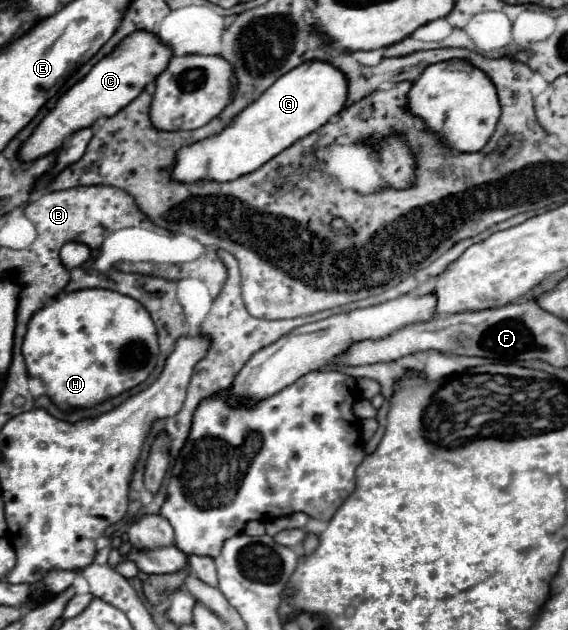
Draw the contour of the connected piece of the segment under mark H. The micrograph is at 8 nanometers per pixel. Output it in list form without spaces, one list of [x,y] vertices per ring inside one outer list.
[[[80,289],[74,293],[60,293],[54,301],[50,301],[50,305],[44,305],[38,313],[34,313],[24,335],[22,355],[28,375],[38,377],[46,385],[50,401],[58,409],[72,413],[76,409],[88,409],[104,403],[144,383],[156,367],[160,345],[154,321],[140,301],[110,289]]]

